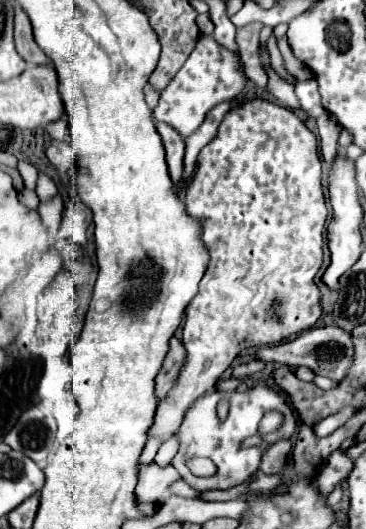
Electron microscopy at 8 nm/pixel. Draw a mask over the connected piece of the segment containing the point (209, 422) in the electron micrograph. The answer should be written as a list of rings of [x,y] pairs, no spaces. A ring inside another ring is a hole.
[[[257,384],[247,388],[245,392],[207,392],[205,396],[199,396],[185,412],[181,428],[177,430],[177,438],[179,438],[179,452],[175,454],[175,458],[171,460],[173,466],[177,466],[177,472],[181,474],[181,478],[191,484],[195,490],[229,490],[235,488],[243,482],[247,482],[261,464],[261,456],[263,456],[263,448],[261,446],[253,446],[253,448],[245,448],[243,440],[249,436],[257,434],[257,426],[259,420],[263,418],[265,412],[271,410],[279,410],[285,416],[285,424],[281,426],[279,432],[273,434],[265,434],[263,442],[273,446],[279,440],[291,440],[293,434],[297,432],[297,418],[295,412],[289,410],[289,400],[285,398],[285,394],[265,386],[265,384]],[[221,398],[229,400],[229,414],[225,420],[219,420],[217,416],[217,402]],[[195,456],[205,456],[209,460],[213,460],[213,464],[217,466],[217,472],[213,476],[193,476],[189,472],[189,468],[185,468],[185,460],[187,458],[195,458]]]

